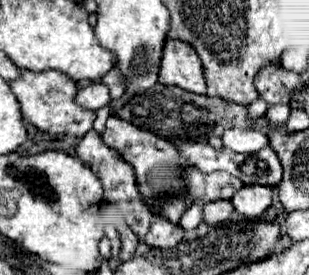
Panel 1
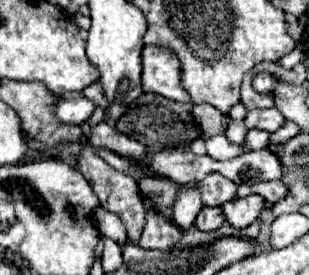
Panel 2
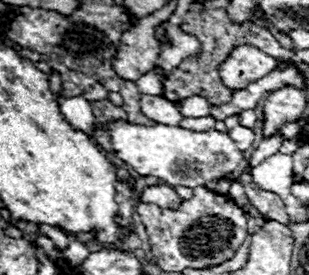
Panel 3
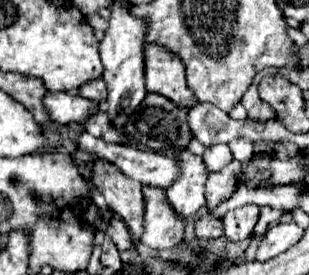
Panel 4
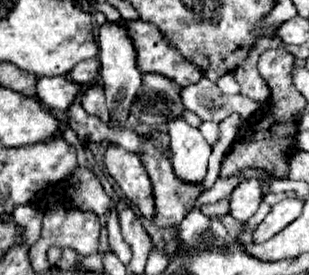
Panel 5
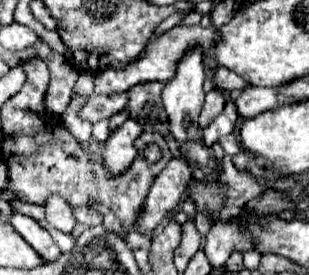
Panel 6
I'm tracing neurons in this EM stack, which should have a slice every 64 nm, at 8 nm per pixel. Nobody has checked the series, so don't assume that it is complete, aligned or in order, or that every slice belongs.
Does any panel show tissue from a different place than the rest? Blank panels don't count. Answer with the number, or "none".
3

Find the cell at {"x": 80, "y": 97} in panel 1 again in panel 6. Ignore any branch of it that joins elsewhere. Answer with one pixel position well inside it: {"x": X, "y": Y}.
{"x": 253, "y": 101}

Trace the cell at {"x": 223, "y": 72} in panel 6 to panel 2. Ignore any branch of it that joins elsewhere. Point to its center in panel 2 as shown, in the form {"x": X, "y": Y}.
{"x": 94, "y": 91}

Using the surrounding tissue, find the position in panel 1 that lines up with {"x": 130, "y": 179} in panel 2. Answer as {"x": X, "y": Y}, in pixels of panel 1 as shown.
{"x": 137, "y": 167}

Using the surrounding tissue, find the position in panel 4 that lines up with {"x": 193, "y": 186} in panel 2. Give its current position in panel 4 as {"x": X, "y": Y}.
{"x": 193, "y": 191}

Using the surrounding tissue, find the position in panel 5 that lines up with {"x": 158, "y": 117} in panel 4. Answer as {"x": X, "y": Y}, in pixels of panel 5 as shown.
{"x": 157, "y": 97}

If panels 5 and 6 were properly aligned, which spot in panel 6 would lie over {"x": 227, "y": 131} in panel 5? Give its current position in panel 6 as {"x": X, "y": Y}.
{"x": 77, "y": 139}

